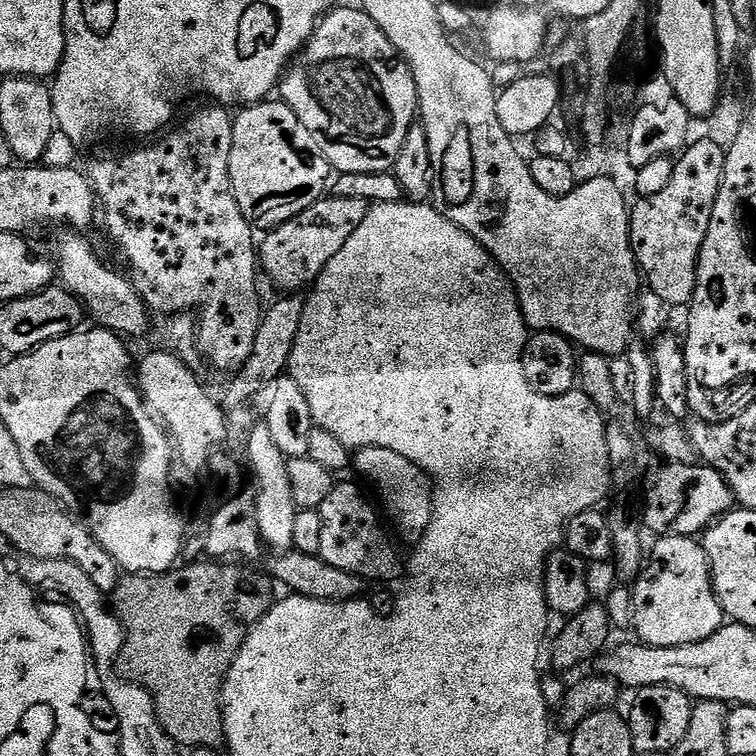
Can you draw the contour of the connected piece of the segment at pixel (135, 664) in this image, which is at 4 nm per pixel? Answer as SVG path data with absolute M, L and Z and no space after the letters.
M208 562L212 564L188 564L177 567L170 572L157 572L155 574L128 574L116 585L116 591L111 593L110 600L118 613L118 619L124 629L124 644L114 661L115 671L121 680L126 680L130 684L136 684L140 688L146 689L152 698L152 705L156 708L156 718L160 722L160 729L172 739L173 744L188 748L216 748L225 743L224 739L224 710L222 707L222 689L224 687L224 677L227 676L232 663L240 653L240 646L244 639L248 637L253 624L272 609L274 595L272 596L272 584L274 580L271 575L263 576L260 572L255 572L252 568L239 568L236 564L224 564L228 562Z

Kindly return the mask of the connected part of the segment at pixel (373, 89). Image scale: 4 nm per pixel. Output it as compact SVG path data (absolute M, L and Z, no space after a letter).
M337 6L320 17L308 43L296 53L279 85L278 96L290 105L298 122L310 130L318 150L337 173L374 174L391 172L406 134L418 120L416 83L408 62L382 34L382 30L359 7Z

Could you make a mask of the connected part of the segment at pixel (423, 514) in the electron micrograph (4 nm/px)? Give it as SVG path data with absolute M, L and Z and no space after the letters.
M378 446L357 448L354 452L354 468L360 476L365 476L376 487L380 500L384 503L383 511L388 511L387 519L397 524L413 538L419 538L430 526L432 517L432 486L428 476L410 458L402 458L402 454L394 454L394 450L386 450Z

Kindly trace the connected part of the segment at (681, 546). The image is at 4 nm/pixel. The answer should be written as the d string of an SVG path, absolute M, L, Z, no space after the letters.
M662 536L655 542L657 544L653 548L651 545L650 555L647 557L646 563L632 588L632 628L634 632L640 635L638 637L639 643L649 644L650 646L686 646L710 638L719 628L724 627L726 617L716 597L716 591L712 589L712 567L708 564L708 555L704 553L703 543L691 536Z

